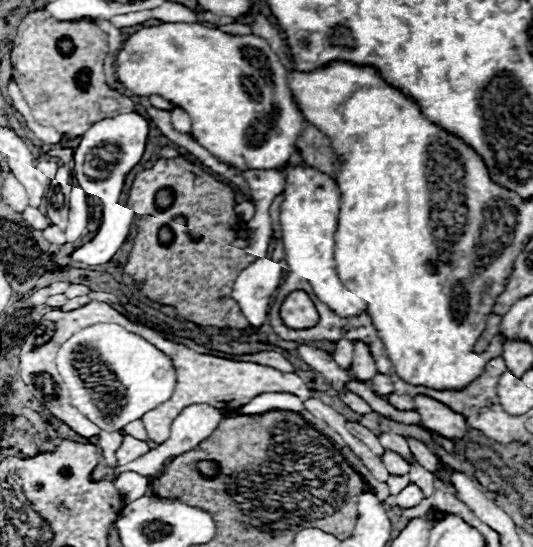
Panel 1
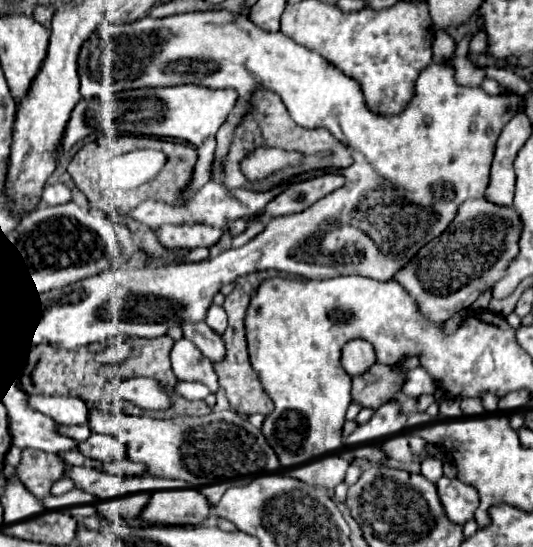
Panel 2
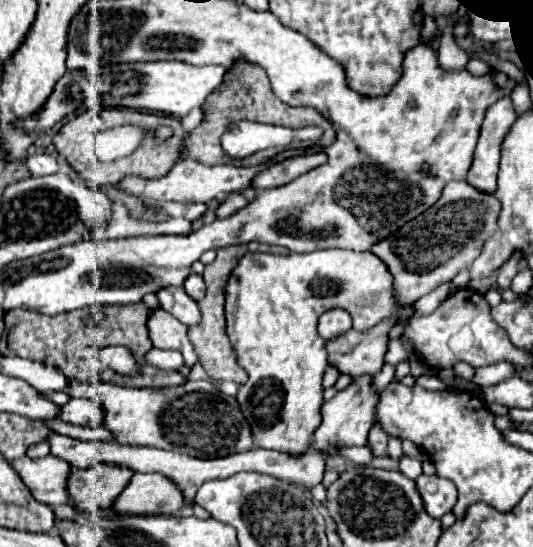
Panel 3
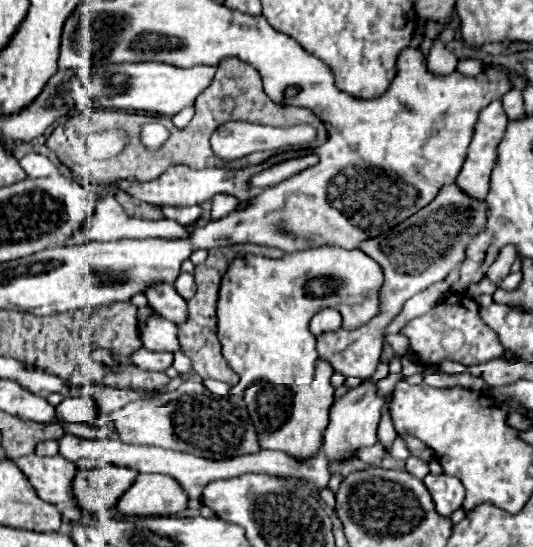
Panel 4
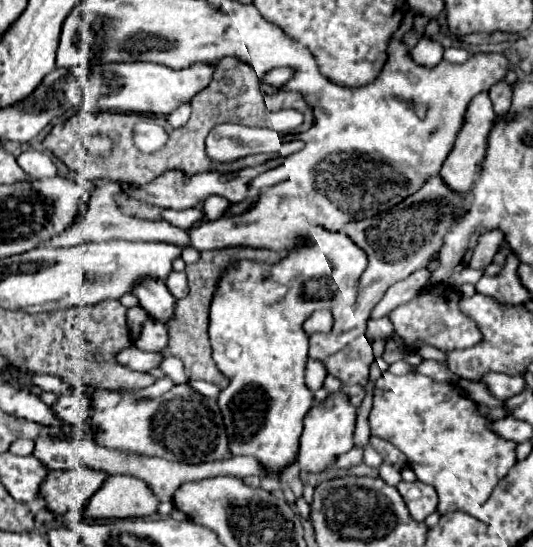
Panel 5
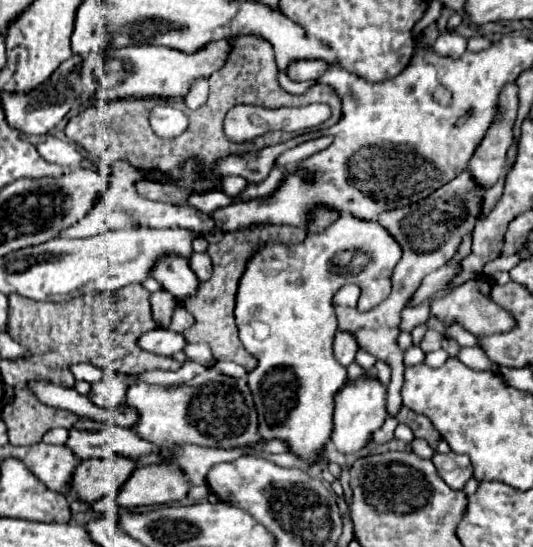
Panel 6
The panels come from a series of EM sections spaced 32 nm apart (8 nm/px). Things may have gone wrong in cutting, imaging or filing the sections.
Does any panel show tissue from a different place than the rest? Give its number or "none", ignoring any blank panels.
1

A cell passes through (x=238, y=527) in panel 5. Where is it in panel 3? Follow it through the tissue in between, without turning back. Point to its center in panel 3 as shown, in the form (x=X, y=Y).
(x=283, y=539)

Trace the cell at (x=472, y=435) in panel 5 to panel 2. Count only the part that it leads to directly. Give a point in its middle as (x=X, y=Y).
(x=474, y=428)

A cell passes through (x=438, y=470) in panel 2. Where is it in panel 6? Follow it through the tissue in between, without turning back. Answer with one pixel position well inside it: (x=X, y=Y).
(x=421, y=448)

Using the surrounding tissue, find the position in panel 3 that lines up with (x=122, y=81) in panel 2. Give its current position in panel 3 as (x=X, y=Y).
(x=109, y=55)

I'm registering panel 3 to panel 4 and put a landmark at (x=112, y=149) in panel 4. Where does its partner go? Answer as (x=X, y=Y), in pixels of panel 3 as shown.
(x=120, y=148)

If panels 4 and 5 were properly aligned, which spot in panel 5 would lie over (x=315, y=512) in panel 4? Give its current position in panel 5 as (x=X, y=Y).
(x=288, y=517)

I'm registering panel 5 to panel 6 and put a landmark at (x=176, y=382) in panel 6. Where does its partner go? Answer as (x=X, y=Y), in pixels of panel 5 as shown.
(x=145, y=398)

